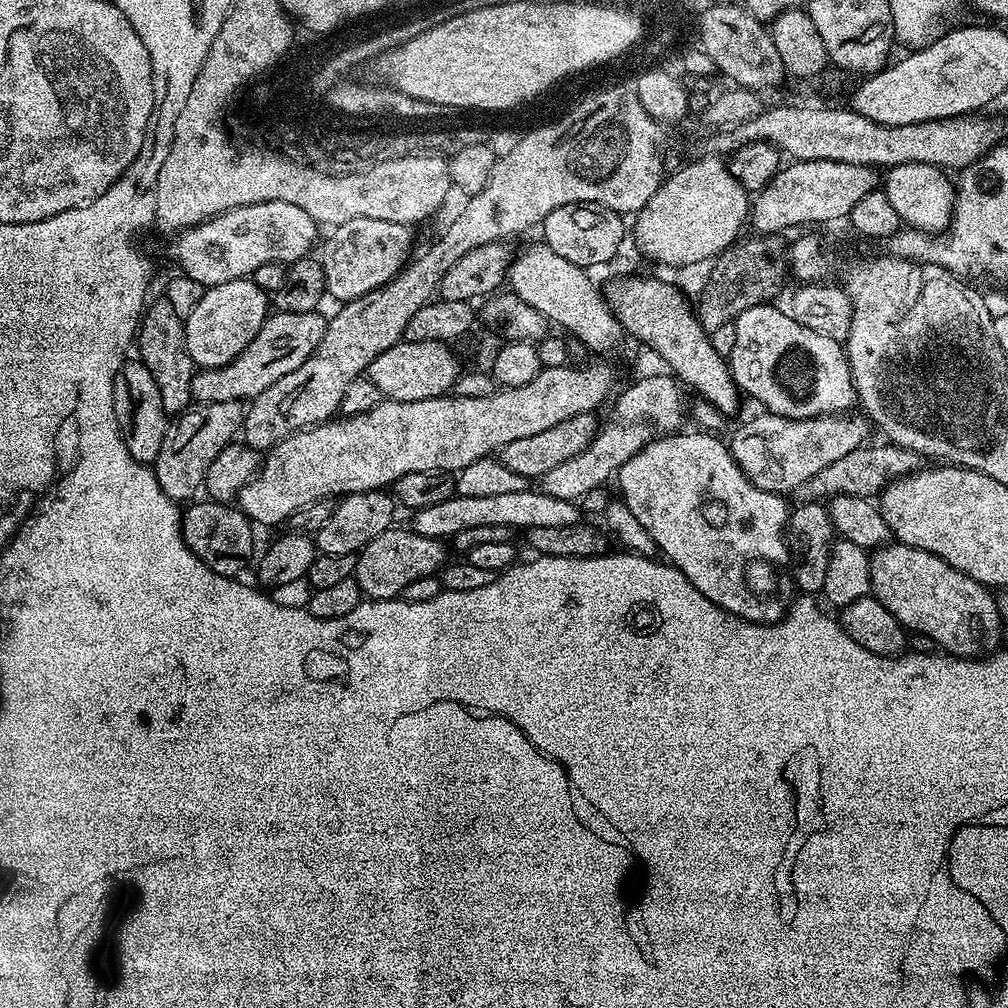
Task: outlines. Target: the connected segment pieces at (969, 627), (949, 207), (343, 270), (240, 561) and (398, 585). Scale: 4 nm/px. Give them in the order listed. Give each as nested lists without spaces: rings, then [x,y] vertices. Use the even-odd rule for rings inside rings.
[[[889,542],[883,548],[877,548],[869,555],[871,595],[875,596],[900,625],[909,633],[917,632],[937,644],[949,656],[961,658],[983,658],[999,649],[1000,644],[1000,611],[996,605],[996,596],[974,578],[954,570],[950,562],[930,554],[926,550],[918,550],[914,546],[906,546],[899,542]]]
[[[906,162],[902,166],[887,169],[882,180],[882,191],[890,198],[898,218],[907,227],[916,228],[925,234],[940,234],[952,223],[952,211],[956,205],[956,184],[947,171],[935,164]]]
[[[350,218],[350,222],[342,222],[341,224],[335,225],[331,229],[331,232],[332,237],[325,242],[324,253],[319,253],[318,259],[325,270],[327,295],[329,297],[333,296],[336,302],[357,300],[366,294],[370,294],[375,288],[389,284],[399,274],[400,269],[405,267],[409,257],[413,255],[413,229],[407,224],[382,222],[382,218]]]
[[[204,498],[201,504],[189,503],[180,517],[180,533],[184,545],[192,551],[214,574],[233,578],[241,575],[240,571],[248,564],[252,556],[253,521],[249,520],[239,507],[231,503],[220,503],[211,498]]]
[[[399,526],[388,528],[382,534],[375,536],[357,555],[354,578],[358,582],[361,593],[367,599],[397,599],[404,588],[410,586],[410,582],[414,582],[417,578],[435,576],[444,567],[445,545],[441,541],[426,538],[407,527],[404,528],[399,528]]]

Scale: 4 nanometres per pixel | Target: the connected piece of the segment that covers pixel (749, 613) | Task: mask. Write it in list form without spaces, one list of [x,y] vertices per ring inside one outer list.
[[[705,430],[693,431],[661,435],[659,438],[653,438],[642,450],[638,450],[638,454],[634,454],[619,470],[618,481],[620,480],[621,492],[619,492],[619,495],[622,497],[624,504],[630,506],[630,514],[634,514],[634,518],[638,518],[638,522],[642,522],[646,534],[650,534],[650,538],[654,538],[659,555],[672,567],[677,568],[702,595],[710,598],[710,602],[714,602],[722,610],[726,610],[743,620],[749,620],[755,624],[775,624],[776,621],[783,620],[786,611],[786,604],[780,601],[780,576],[776,571],[784,563],[785,567],[790,560],[786,539],[786,529],[790,515],[789,501],[781,493],[767,492],[758,486],[754,486],[750,482],[750,478],[746,478],[746,474],[738,466],[738,462],[734,462],[731,447],[725,441],[723,444],[719,435]]]

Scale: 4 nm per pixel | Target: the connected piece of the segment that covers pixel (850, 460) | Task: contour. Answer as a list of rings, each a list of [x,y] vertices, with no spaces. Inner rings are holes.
[[[884,442],[882,446],[868,444],[858,450],[850,451],[845,457],[838,458],[832,465],[826,466],[825,470],[820,471],[814,478],[807,479],[803,484],[796,486],[790,493],[790,498],[795,505],[817,503],[823,498],[836,495],[872,498],[879,495],[887,484],[917,471],[919,466],[920,458],[915,452],[890,442]]]

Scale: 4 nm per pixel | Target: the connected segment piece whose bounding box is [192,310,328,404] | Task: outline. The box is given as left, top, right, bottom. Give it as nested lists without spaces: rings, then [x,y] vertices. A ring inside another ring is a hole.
[[[277,311],[265,320],[262,330],[226,366],[221,368],[202,368],[192,378],[192,399],[196,404],[214,402],[251,402],[266,386],[274,386],[278,378],[286,378],[290,370],[298,370],[315,348],[322,342],[323,332],[328,320],[319,316],[319,311],[308,313],[284,313]]]

